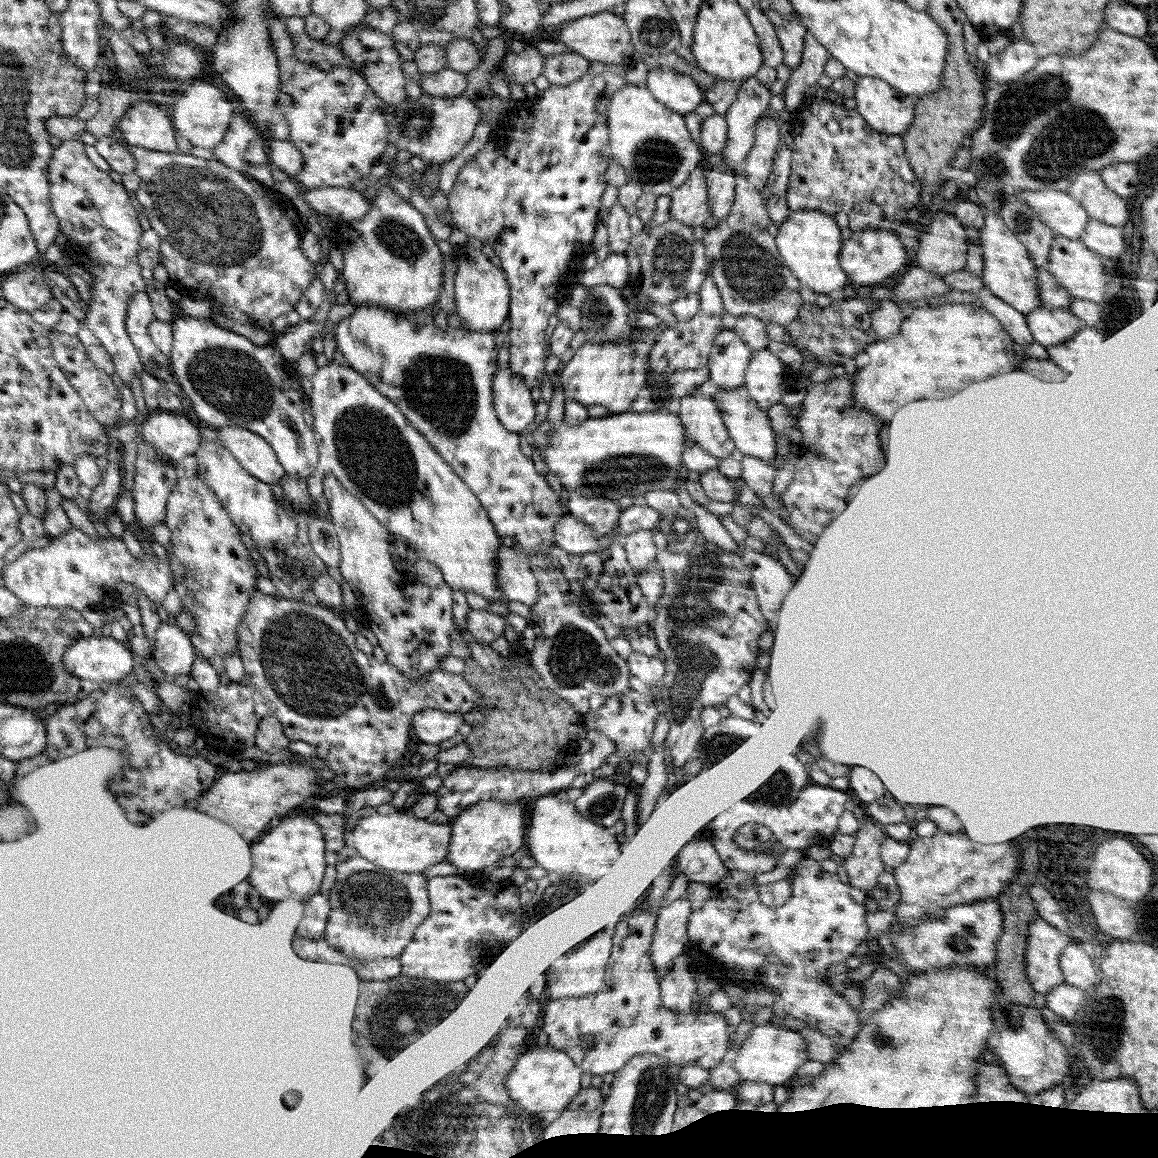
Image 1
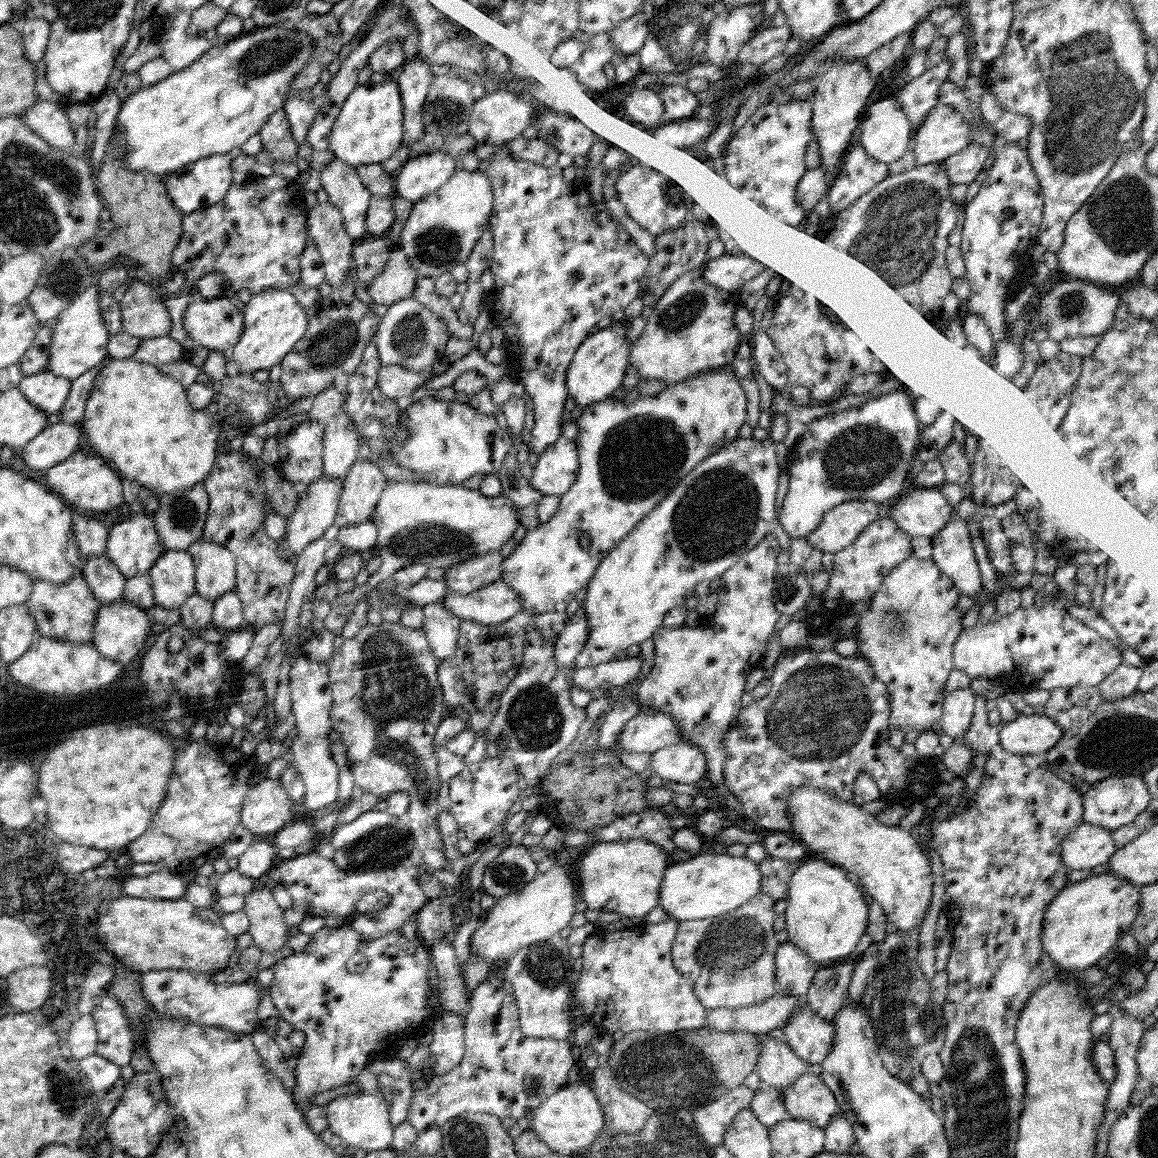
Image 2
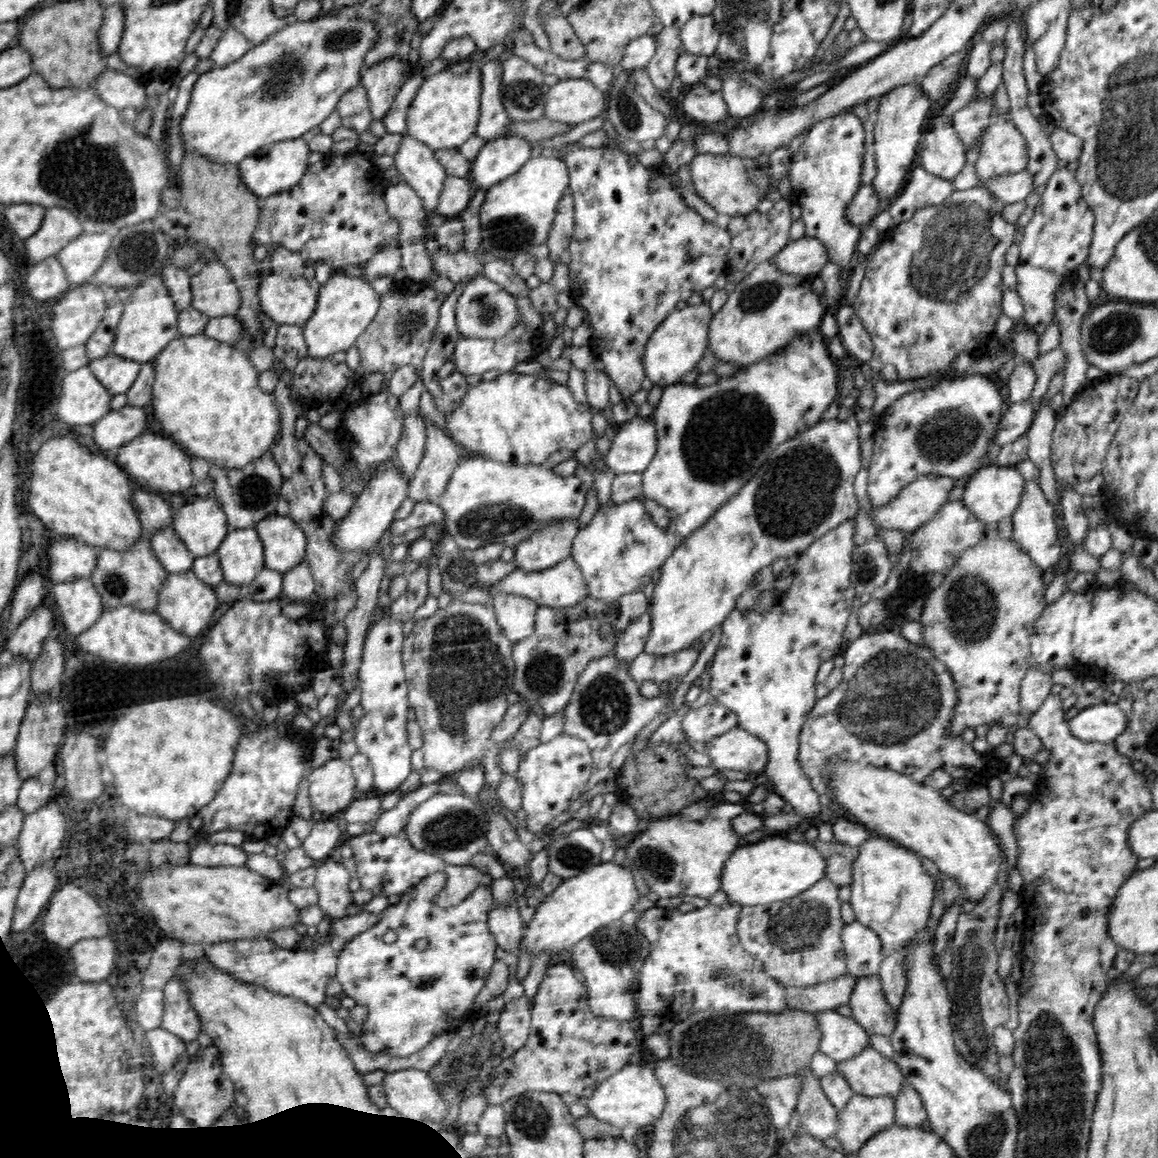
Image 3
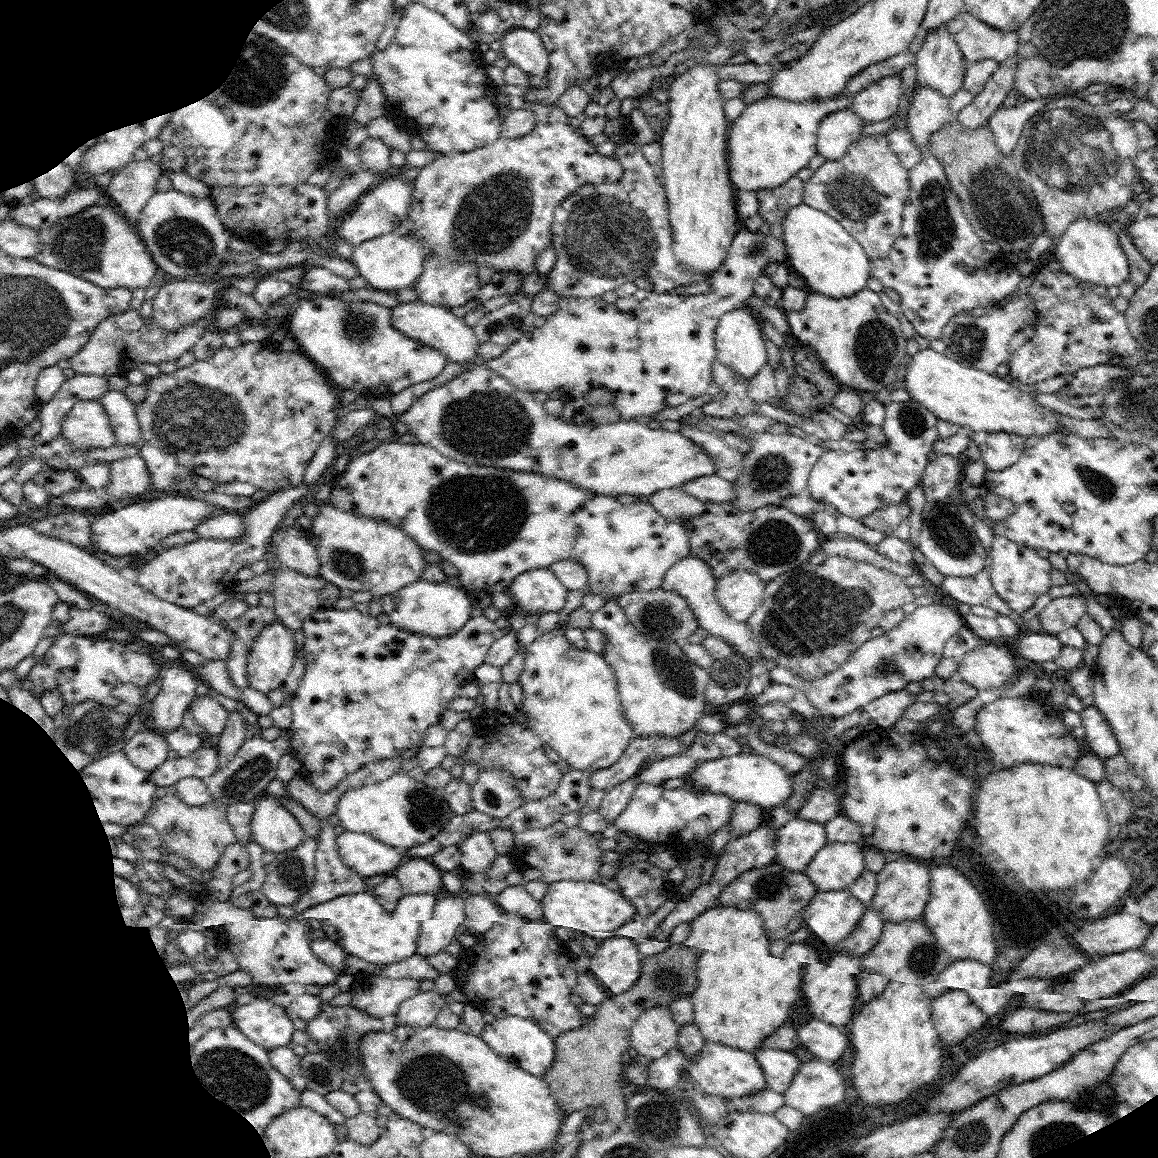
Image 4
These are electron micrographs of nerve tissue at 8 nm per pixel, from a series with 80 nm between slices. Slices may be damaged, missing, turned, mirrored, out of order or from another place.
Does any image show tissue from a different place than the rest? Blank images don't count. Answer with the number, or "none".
none

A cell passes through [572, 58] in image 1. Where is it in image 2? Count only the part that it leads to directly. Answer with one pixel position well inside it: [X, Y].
[536, 151]

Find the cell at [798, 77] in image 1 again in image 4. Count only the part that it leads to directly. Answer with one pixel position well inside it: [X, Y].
[422, 1008]

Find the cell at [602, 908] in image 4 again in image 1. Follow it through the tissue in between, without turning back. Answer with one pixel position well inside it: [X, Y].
[810, 243]

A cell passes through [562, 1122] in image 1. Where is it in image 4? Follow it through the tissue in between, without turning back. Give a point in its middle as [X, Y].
[1155, 236]

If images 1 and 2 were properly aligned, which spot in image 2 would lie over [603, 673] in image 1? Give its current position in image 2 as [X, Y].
[504, 743]

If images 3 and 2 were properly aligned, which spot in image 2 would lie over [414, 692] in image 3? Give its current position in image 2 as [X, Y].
[343, 712]

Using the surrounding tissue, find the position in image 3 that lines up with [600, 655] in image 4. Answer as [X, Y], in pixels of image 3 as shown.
[541, 468]

